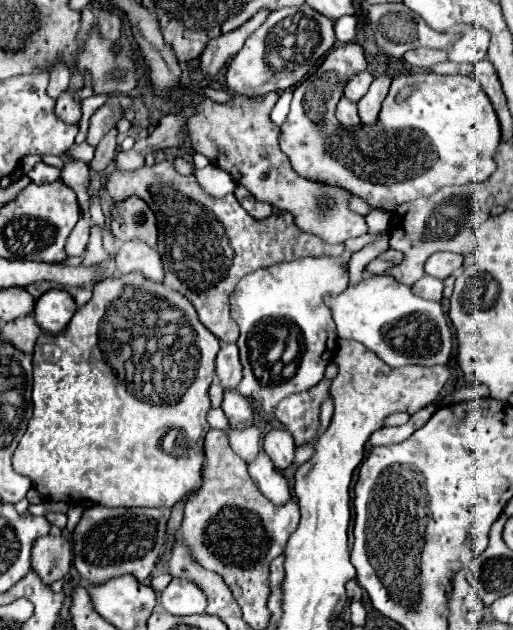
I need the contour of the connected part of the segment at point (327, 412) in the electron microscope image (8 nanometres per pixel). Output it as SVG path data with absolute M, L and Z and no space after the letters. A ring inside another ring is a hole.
M328 398L322 402L320 406L320 428L316 432L316 436L320 436L328 426L330 426L330 420L332 420L332 414L334 414L334 400Z

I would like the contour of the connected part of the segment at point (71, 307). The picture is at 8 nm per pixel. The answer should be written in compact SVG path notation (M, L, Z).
M48 290L36 300L34 316L42 330L50 334L58 334L66 328L70 318L76 312L76 302L66 290Z

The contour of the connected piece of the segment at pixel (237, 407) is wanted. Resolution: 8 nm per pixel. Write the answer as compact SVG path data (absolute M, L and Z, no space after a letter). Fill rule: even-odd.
M224 390L222 410L226 412L232 428L248 428L252 424L252 404L238 390Z

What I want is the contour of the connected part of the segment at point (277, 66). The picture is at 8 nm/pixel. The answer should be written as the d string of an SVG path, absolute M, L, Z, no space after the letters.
M308 4L272 10L264 24L246 40L244 48L230 62L226 72L226 88L242 96L284 92L296 86L306 74L314 72L334 42L334 22Z

